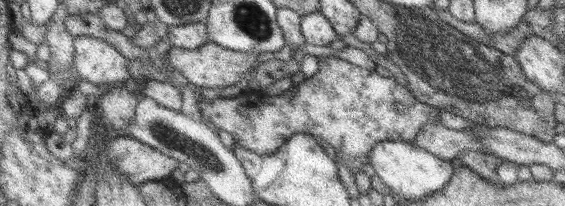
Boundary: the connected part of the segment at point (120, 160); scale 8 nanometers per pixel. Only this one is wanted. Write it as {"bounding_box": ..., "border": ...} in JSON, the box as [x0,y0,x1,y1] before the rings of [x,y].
{"bounding_box":[107,135,179,186],"border":[[[128,135],[107,141],[107,160],[135,186],[147,181],[169,179],[179,161],[166,157],[149,145]]]}

